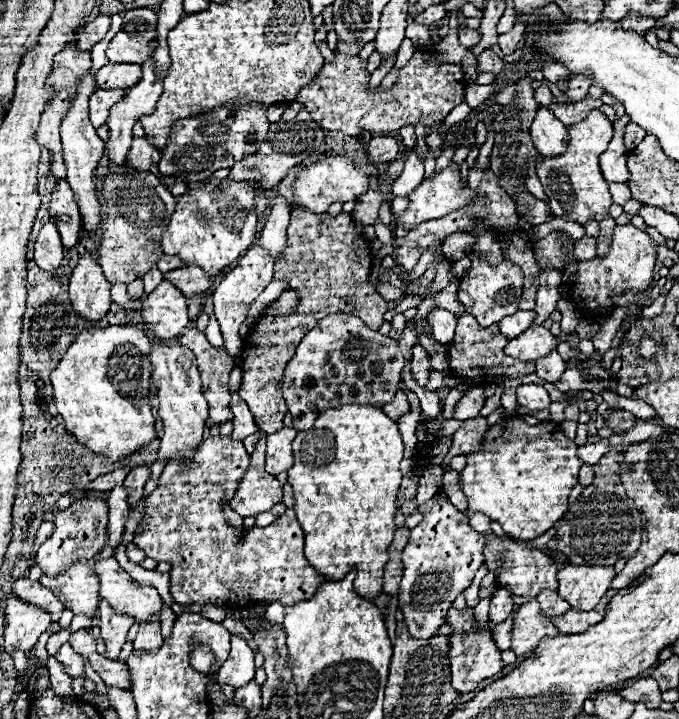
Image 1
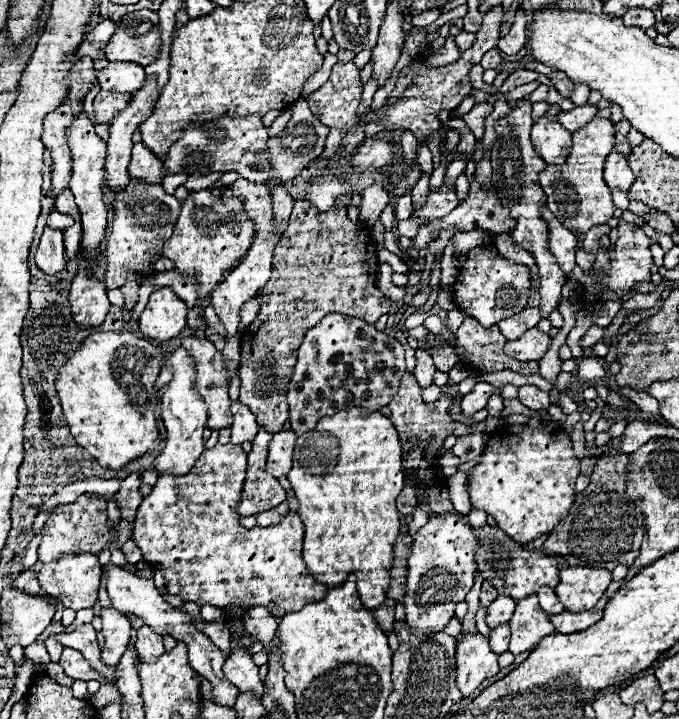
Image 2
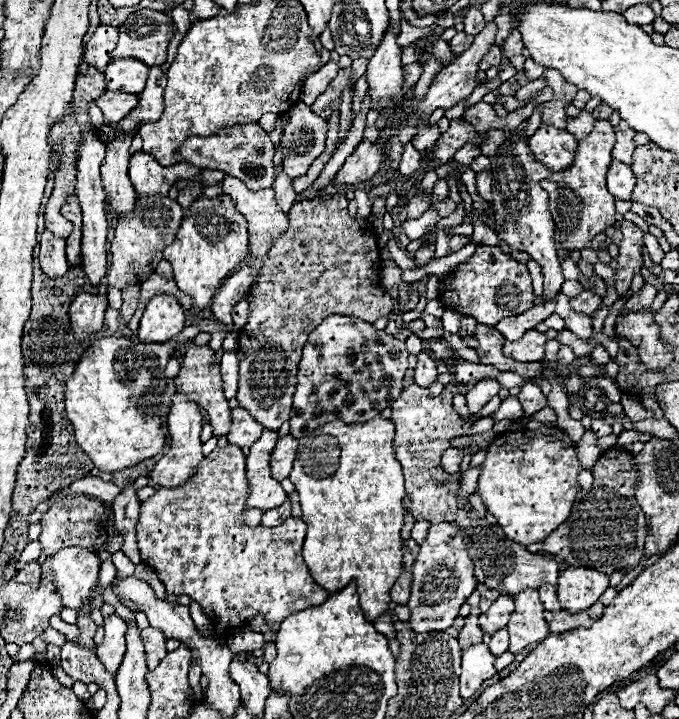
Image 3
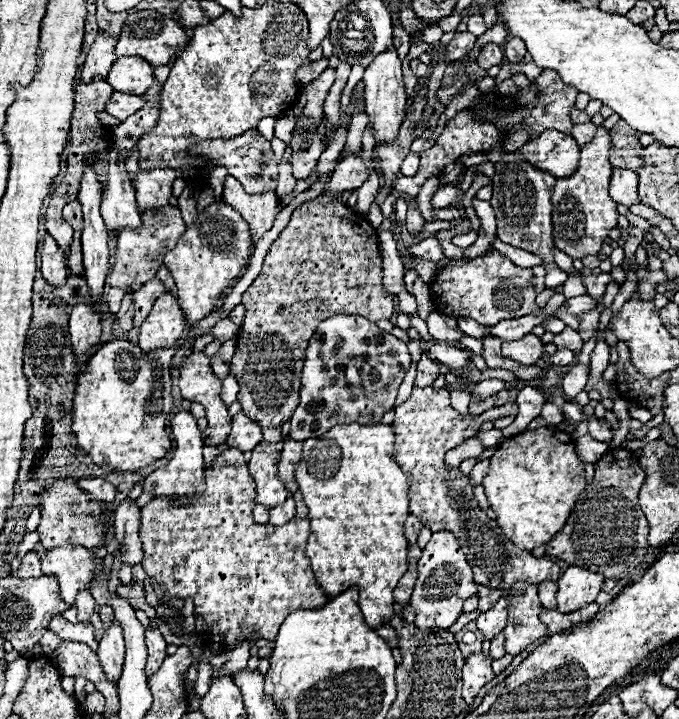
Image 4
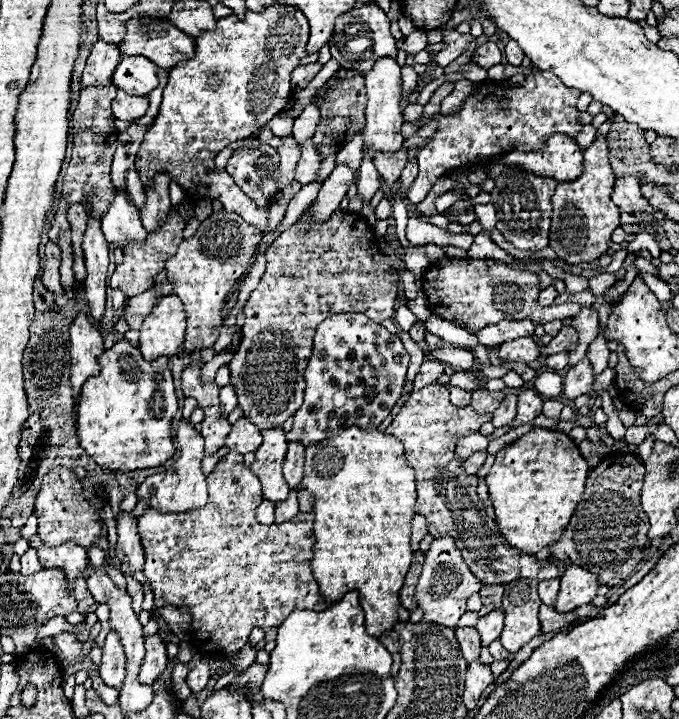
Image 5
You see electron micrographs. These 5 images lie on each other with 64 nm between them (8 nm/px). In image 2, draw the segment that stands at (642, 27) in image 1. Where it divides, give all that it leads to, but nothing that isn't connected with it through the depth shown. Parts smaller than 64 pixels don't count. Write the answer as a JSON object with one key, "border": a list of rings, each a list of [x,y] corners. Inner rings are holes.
{"border":[[[632,8],[622,16],[622,22],[624,22],[624,26],[636,26],[636,28],[646,30],[646,28],[652,28],[656,24],[656,18],[650,10]]]}

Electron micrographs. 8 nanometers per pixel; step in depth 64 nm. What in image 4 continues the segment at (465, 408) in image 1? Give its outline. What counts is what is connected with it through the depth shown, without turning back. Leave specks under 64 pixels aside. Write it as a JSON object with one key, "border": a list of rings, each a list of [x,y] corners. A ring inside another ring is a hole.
{"border":[[[484,380],[484,382],[478,382],[474,388],[472,388],[472,396],[478,398],[478,400],[486,400],[490,396],[494,396],[496,392],[504,390],[504,382],[502,380]]]}

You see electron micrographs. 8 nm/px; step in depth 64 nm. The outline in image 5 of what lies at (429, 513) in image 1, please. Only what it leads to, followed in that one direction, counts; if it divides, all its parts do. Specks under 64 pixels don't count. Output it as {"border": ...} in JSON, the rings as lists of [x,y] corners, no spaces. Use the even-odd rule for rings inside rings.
{"border":[[[440,536],[440,538],[434,538],[430,548],[424,552],[424,564],[422,564],[422,572],[420,572],[414,598],[418,602],[418,608],[424,610],[424,622],[434,622],[446,628],[456,628],[460,616],[466,612],[468,596],[478,592],[480,586],[482,584],[466,566],[454,540],[450,536]]]}

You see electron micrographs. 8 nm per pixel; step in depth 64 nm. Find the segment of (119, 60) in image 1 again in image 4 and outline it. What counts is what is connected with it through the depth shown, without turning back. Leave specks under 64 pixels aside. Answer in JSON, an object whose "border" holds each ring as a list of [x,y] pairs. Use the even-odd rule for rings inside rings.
{"border":[[[140,10],[124,22],[122,34],[114,48],[114,54],[116,54],[116,58],[140,56],[152,66],[166,66],[172,54],[178,54],[180,50],[184,50],[186,42],[188,42],[188,34],[178,26],[178,22],[174,18],[168,18],[168,16],[164,16],[160,12],[152,12],[152,10]]]}

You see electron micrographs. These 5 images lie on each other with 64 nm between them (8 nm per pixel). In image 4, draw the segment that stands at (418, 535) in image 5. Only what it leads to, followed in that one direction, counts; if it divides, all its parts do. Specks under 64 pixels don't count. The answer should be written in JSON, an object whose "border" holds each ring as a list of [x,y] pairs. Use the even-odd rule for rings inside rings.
{"border":[[[412,515],[407,518],[404,524],[404,531],[410,545],[417,543],[417,537],[421,526],[422,523],[420,522],[419,518]]]}

